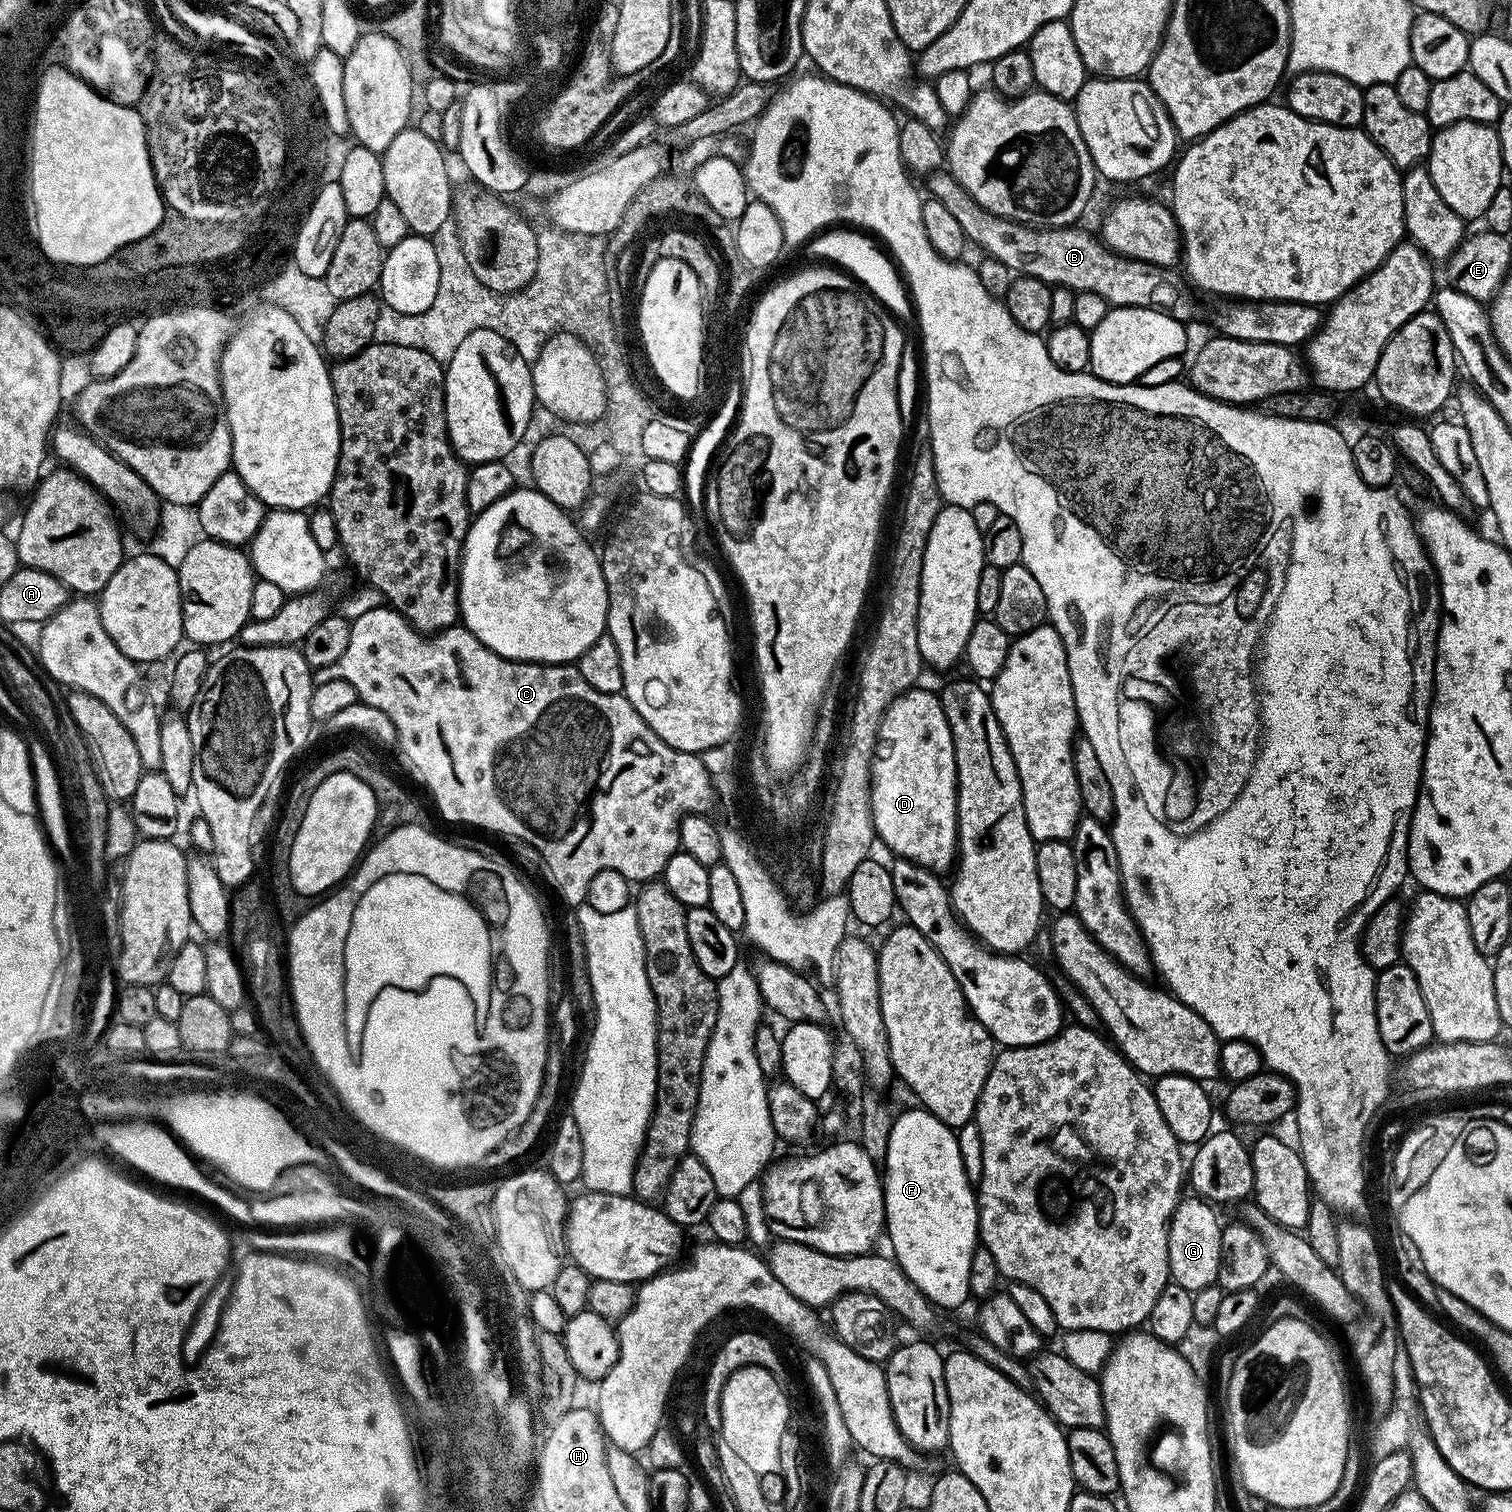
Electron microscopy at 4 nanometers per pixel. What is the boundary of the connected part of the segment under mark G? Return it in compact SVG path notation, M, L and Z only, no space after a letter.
M1203 1198L1193 1199L1181 1199L1172 1215L1168 1235L1168 1271L1171 1279L1190 1293L1217 1283L1222 1231L1222 1220L1216 1217L1217 1209Z

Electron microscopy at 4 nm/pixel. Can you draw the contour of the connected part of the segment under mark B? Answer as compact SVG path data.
M939 170L927 177L928 188L933 197L939 199L954 218L958 218L958 226L962 226L964 236L973 245L977 244L988 256L993 256L1004 268L1009 268L1012 274L1022 276L1033 276L1049 286L1058 288L1070 288L1073 293L1089 292L1106 298L1106 302L1113 308L1153 308L1159 312L1165 312L1167 316L1175 320L1188 322L1188 319L1196 312L1197 293L1190 287L1187 279L1176 268L1163 268L1154 266L1150 262L1142 262L1134 258L1119 256L1104 245L1104 241L1083 232L1080 226L1069 226L1067 228L1033 228L1031 224L1019 224L1017 220L1007 220L983 206L972 197L952 177L951 172Z

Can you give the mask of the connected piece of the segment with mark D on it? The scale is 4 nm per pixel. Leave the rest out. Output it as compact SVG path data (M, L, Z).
M913 686L904 692L889 706L882 718L882 726L876 739L876 755L872 757L872 825L876 827L879 843L884 843L896 858L912 860L916 864L929 868L931 872L944 874L951 869L958 859L958 841L956 839L956 759L954 758L954 742L952 731L946 722L946 714L940 705L939 695L935 691L927 692L921 686Z

